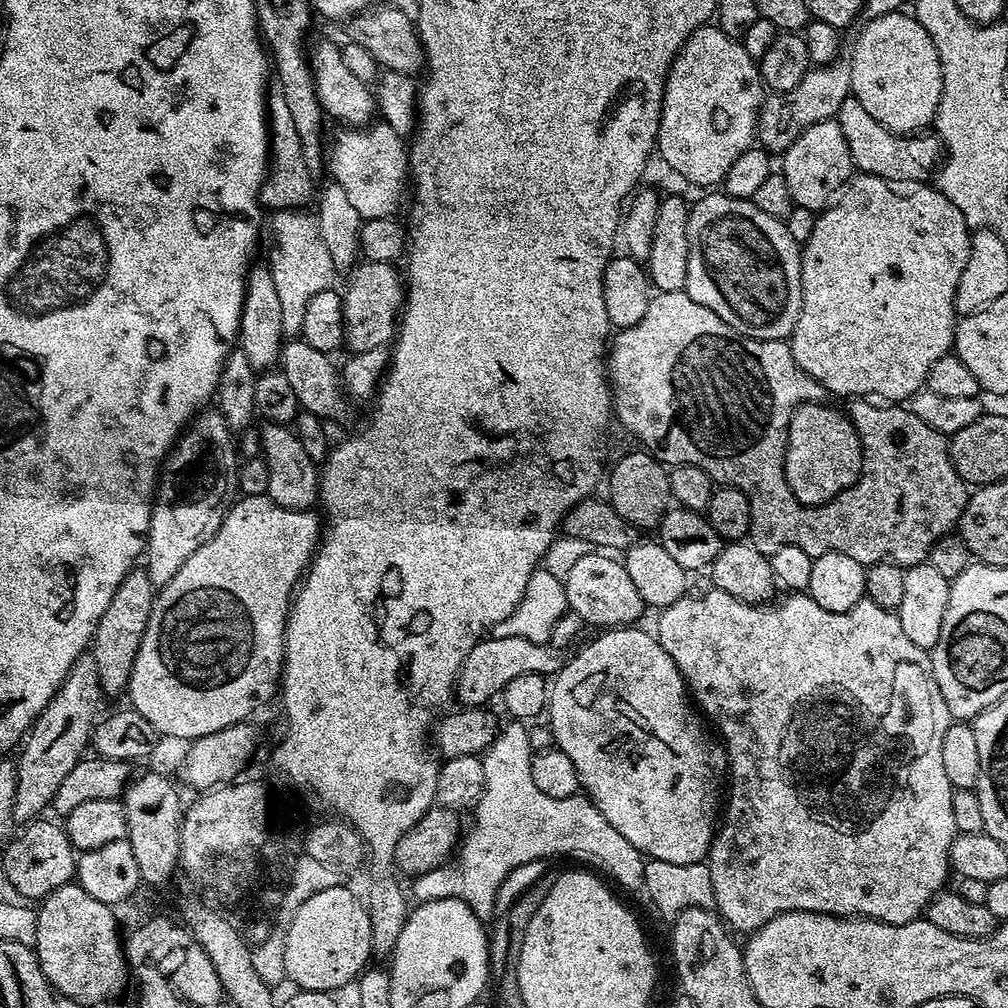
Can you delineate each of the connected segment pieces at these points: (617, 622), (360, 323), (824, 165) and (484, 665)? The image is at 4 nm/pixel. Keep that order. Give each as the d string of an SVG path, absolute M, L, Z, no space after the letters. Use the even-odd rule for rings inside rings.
M600 550L588 552L586 558L571 568L570 574L563 581L568 607L584 619L585 625L597 624L600 630L632 626L646 612L642 594L638 594L634 582L630 582L630 574L626 574L623 563L615 555Z
M364 260L347 273L348 281L342 287L344 310L344 338L349 353L374 350L374 346L385 346L395 337L398 321L404 307L406 284L389 262Z
M835 118L811 124L802 130L796 141L783 152L782 160L782 175L786 178L786 186L790 186L793 205L815 213L833 203L834 197L854 175L850 146L846 146L846 138Z
M489 635L479 640L470 654L466 654L466 662L462 662L460 673L456 675L455 699L460 699L459 703L464 706L487 705L487 700L492 700L495 696L497 699L504 688L522 674L555 677L568 664L573 653L571 647L554 648L549 644L530 642L530 638L521 636Z

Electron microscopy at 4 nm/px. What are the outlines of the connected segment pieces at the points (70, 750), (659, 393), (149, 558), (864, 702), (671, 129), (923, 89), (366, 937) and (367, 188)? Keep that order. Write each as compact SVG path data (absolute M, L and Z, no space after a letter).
M91 654L79 656L58 686L54 698L50 698L48 705L28 729L26 739L19 749L20 760L15 761L17 790L14 794L13 821L31 822L43 813L40 812L43 808L47 809L51 805L58 786L62 786L62 778L74 770L89 747L92 730L98 720L96 707L100 700L102 701L102 693L94 658Z
M687 291L682 292L656 292L651 297L646 306L646 314L642 322L638 322L629 328L621 328L611 337L610 347L606 352L606 371L608 373L608 382L612 394L614 405L614 416L620 424L629 432L636 436L636 440L643 451L648 452L656 460L665 466L675 466L677 464L689 464L698 466L710 474L710 478L720 486L737 488L742 494L746 494L746 502L750 502L750 530L748 536L750 543L754 545L763 556L770 557L778 546L799 546L806 550L813 558L822 554L837 552L838 554L847 554L854 558L854 562L862 565L877 564L883 560L890 560L893 564L899 564L901 568L907 570L915 564L923 564L928 559L930 550L938 538L949 535L959 525L960 516L964 513L964 507L968 505L970 495L969 485L954 470L952 459L948 453L949 437L943 436L934 426L926 426L922 418L918 418L913 412L908 411L907 407L897 406L892 402L873 402L868 398L852 398L847 401L846 415L853 424L854 430L861 442L861 474L859 478L842 493L838 493L832 500L822 505L804 505L796 500L794 494L787 485L784 477L784 451L787 448L788 423L791 420L792 412L800 404L818 403L828 404L830 394L798 362L794 362L792 345L788 340L755 340L749 336L743 336L738 330L734 330L714 310L706 310L698 302L694 302L688 296Z
M219 410L208 411L193 416L192 423L180 433L165 456L156 481L142 567L157 590L167 586L170 578L186 566L186 558L198 546L214 538L238 492L237 441L224 415Z
M708 590L705 596L692 595L685 594L678 602L674 602L669 608L665 608L659 613L660 621L657 622L656 628L654 627L654 635L659 640L662 650L666 650L666 654L670 654L670 658L674 658L674 666L678 666L678 670L688 686L691 699L698 705L699 711L707 717L710 724L710 719L712 719L713 725L711 724L711 727L718 733L719 739L724 745L724 751L728 754L728 771L730 773L730 787L726 792L728 809L725 812L723 809L722 823L719 825L716 835L712 837L712 846L708 849L706 857L710 879L713 883L714 908L720 919L729 929L735 930L737 928L738 931L744 932L743 934L756 932L779 912L825 912L827 916L867 916L869 920L881 920L887 924L905 924L917 919L927 909L928 903L947 885L944 883L947 882L948 876L950 877L948 863L950 846L958 835L954 826L954 810L950 810L954 789L950 778L946 778L946 770L942 766L942 738L946 735L948 725L953 723L953 718L946 706L946 698L942 698L942 690L938 690L938 682L932 673L929 653L925 649L914 646L914 642L910 642L910 637L902 631L899 615L893 609L878 606L867 598L859 600L854 606L850 606L850 610L845 612L831 612L830 610L822 610L822 606L818 606L818 602L814 602L806 594L784 594L784 597L781 595L775 602L766 604L747 604L730 594L715 590Z
M715 23L704 24L690 34L672 59L664 77L664 97L656 135L658 156L692 184L723 181L734 158L756 140L756 120L766 89L757 61L746 54L739 39L727 36Z
M891 12L867 21L852 48L851 95L862 102L866 114L897 134L916 134L933 123L944 92L940 55L915 15Z
M337 886L330 890L322 890L302 906L287 921L285 931L285 974L289 981L293 980L297 989L335 993L335 988L344 988L353 983L365 968L369 967L371 950L370 914L365 901L355 896L348 888Z
M383 120L375 121L369 126L344 126L338 129L336 137L326 152L326 166L332 170L334 182L342 186L342 191L348 196L354 210L358 210L361 221L370 218L395 217L400 203L406 200L406 189L410 184L408 171L408 148L405 137L399 136L391 129L390 125Z

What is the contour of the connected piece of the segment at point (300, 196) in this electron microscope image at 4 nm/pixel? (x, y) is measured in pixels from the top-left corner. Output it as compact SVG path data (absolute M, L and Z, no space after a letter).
M278 86L267 93L266 107L270 155L269 171L260 187L260 203L271 211L305 207L312 190L312 173L305 166L301 139L294 127L294 117L290 115L286 98L282 98L282 90Z

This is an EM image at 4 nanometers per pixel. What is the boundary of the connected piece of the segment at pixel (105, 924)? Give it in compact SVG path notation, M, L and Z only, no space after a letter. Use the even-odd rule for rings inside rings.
M75 882L64 884L61 888L54 890L49 896L39 901L38 911L36 913L38 934L36 935L36 942L34 945L36 957L42 966L42 974L46 974L46 978L51 982L53 989L55 989L63 999L65 996L66 999L73 1000L76 1004L104 1004L107 1000L114 999L127 984L130 984L130 969L126 959L126 948L122 943L122 932L120 936L119 930L116 929L116 916L112 912L115 911L113 911L109 905L98 902L98 898L90 898L90 894L86 894L86 890L82 890L80 885Z

